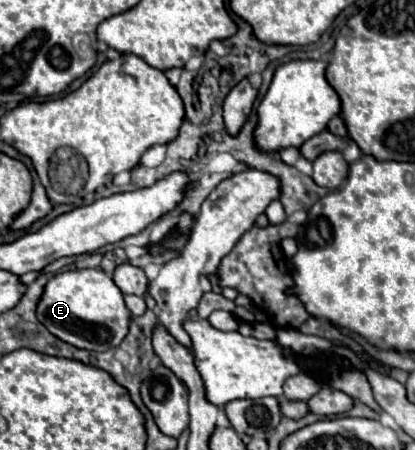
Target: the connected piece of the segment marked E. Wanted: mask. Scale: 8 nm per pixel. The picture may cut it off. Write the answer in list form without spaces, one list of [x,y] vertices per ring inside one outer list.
[[[74,269],[54,275],[44,287],[36,317],[64,343],[88,351],[108,351],[118,347],[126,337],[130,323],[130,311],[124,305],[122,291],[102,269]]]

